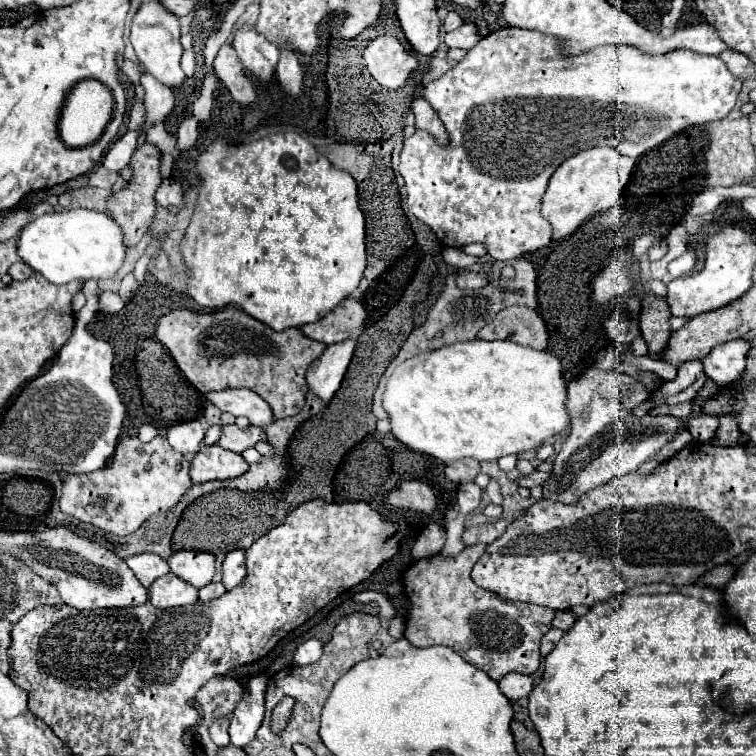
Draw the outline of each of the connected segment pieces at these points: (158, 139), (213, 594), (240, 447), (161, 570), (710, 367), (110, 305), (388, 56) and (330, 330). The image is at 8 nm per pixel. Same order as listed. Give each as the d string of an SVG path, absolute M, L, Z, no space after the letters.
M154 126L154 128L150 128L150 132L148 132L148 136L146 136L146 140L148 142L152 142L152 144L156 144L164 154L170 154L174 160L178 160L180 158L180 154L182 154L182 150L178 148L178 140L174 138L174 136L170 136L166 130L162 130L160 126Z
M210 582L206 588L200 588L200 600L202 602L210 602L210 600L214 600L214 598L218 598L218 596L222 596L226 592L226 588L222 586L222 582Z
M232 424L232 426L224 426L224 432L218 444L226 450L242 454L246 448L252 448L258 442L266 442L266 432L262 428L256 428L256 426L238 428L236 424Z
M138 554L138 556L130 556L126 560L126 564L130 566L130 570L136 574L136 578L140 580L140 584L144 588L150 588L154 580L158 580L160 576L170 572L170 566L164 558L158 558L156 554Z
M732 340L726 344L714 346L706 358L702 358L704 372L708 378L712 378L718 386L728 386L746 368L746 350L748 350L748 340Z
M106 292L106 294L100 296L100 312L104 312L104 314L114 314L114 312L118 312L122 306L124 306L124 304L122 304L122 300L120 300L118 294Z
M390 34L374 38L364 50L364 60L376 82L390 90L406 86L406 80L418 68L418 56L410 54L406 42L400 42Z
M348 296L328 316L324 316L322 320L314 324L304 324L300 330L308 338L330 346L330 344L338 344L350 338L358 338L364 320L366 320L364 306L352 296Z

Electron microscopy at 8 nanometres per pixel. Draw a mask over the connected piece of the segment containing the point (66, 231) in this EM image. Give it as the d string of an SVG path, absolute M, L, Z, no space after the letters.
M64 210L52 212L30 222L18 240L20 258L54 284L72 280L110 282L126 260L128 246L124 244L122 228L116 220L94 210Z

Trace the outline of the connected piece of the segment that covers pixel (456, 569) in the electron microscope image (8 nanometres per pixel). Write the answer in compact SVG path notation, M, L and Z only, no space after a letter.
M474 544L454 558L430 556L418 560L406 572L410 610L404 636L418 648L434 644L450 646L496 682L510 672L534 674L540 666L540 640L550 630L554 610L536 604L506 602L498 594L476 586L470 572L484 552L484 544Z

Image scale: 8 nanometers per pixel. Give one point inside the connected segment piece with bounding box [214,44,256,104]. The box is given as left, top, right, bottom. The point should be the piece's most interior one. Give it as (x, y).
(227, 66)

